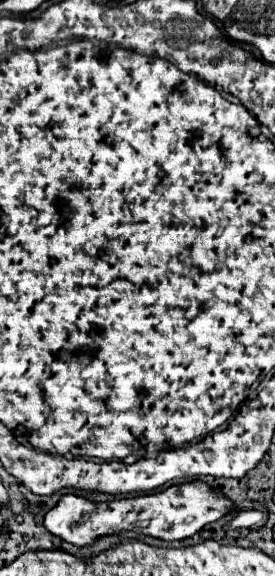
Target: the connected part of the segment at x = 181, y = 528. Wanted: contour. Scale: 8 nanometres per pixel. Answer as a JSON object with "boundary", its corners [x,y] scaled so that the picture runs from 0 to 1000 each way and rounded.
{"boundary":[[[709,833],[651,844],[644,840],[615,844],[585,854],[520,858],[520,861],[455,865],[455,868],[404,868],[367,875],[324,872],[316,865],[295,865],[273,858],[236,858],[215,868],[215,875],[164,892],[156,913],[193,931],[287,951],[331,948],[367,931],[469,924],[469,920],[491,920],[505,927],[556,931],[578,938],[665,938],[724,924],[745,910],[796,903],[840,882],[847,882],[840,868],[825,868],[796,851],[775,851],[753,840]]]}

